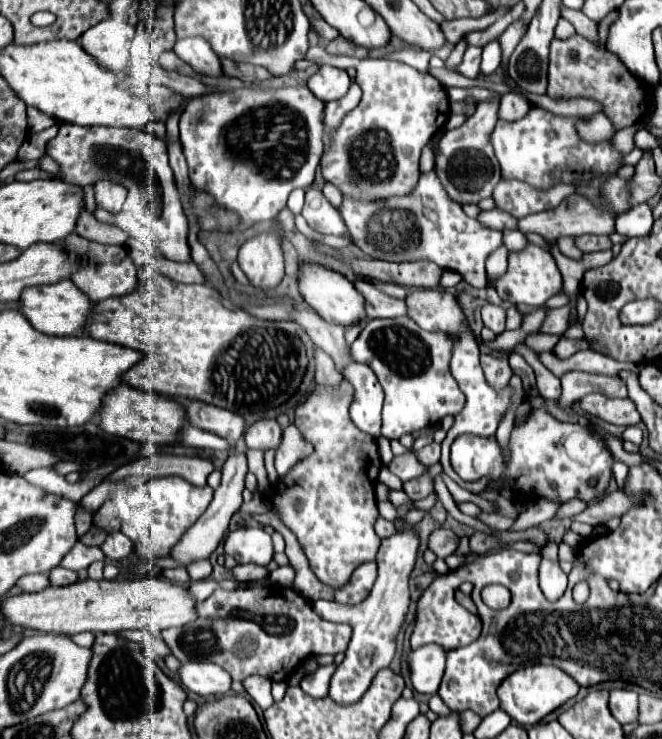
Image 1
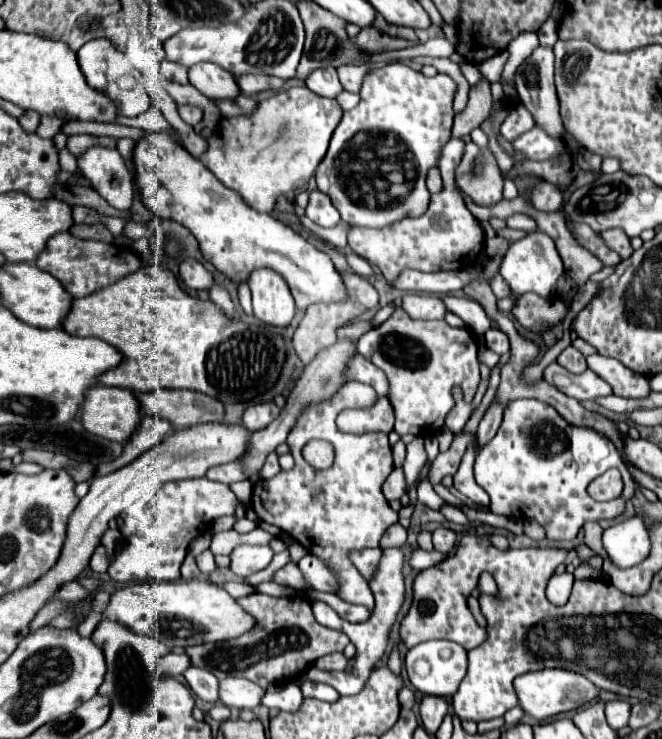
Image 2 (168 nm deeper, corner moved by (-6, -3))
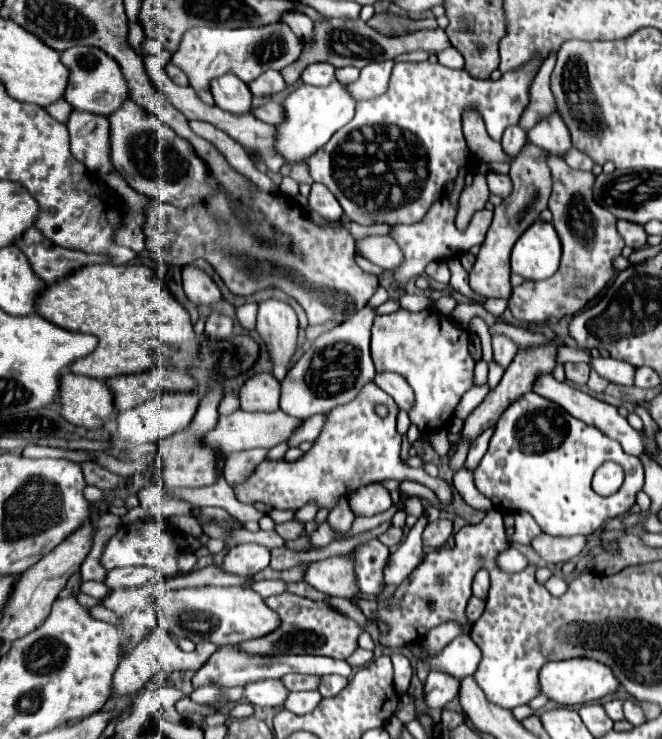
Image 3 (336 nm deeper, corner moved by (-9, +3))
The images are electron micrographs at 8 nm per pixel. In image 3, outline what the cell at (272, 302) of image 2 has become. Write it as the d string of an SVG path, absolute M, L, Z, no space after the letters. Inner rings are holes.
M269 298L259 304L257 332L269 348L269 354L275 362L273 376L279 382L285 378L287 364L297 348L297 330L297 314L287 302Z

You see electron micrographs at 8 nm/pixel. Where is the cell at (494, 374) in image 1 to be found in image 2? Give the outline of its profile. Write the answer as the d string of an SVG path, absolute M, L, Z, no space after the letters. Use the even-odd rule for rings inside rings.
M492 402L490 408L486 410L484 418L480 420L480 426L478 426L478 432L476 432L476 442L478 442L478 450L482 446L486 446L486 442L490 442L496 434L496 430L500 428L502 424L502 414L504 414L504 404L498 404L498 402Z

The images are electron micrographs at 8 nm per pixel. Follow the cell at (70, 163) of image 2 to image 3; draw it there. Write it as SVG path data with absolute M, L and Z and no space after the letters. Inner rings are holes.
M57 102L57 104L51 104L49 108L47 108L47 112L55 118L55 120L59 120L59 122L63 122L63 124L67 124L67 120L69 120L69 114L73 112L73 108L67 104L67 102Z

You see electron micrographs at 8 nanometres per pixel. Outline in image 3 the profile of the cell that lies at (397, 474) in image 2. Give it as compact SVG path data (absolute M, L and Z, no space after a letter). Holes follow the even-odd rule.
M379 482L359 488L357 496L353 496L353 510L361 512L363 516L373 516L373 514L385 512L387 508L391 508L391 504L393 504L391 492Z

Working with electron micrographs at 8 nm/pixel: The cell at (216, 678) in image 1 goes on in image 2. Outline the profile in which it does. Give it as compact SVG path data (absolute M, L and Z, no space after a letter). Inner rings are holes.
M226 678L220 680L220 700L228 708L236 710L254 710L262 704L266 690L254 686L254 682L246 682L246 678Z

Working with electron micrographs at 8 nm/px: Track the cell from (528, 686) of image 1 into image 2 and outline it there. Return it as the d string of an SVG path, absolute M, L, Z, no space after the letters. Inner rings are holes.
M560 668L522 674L514 680L514 686L516 686L518 698L520 698L520 706L524 708L524 712L528 716L532 716L536 720L544 720L544 718L556 716L560 712L576 710L600 694L600 688L594 686L586 676L582 676L578 672L570 672L570 670L560 670Z

